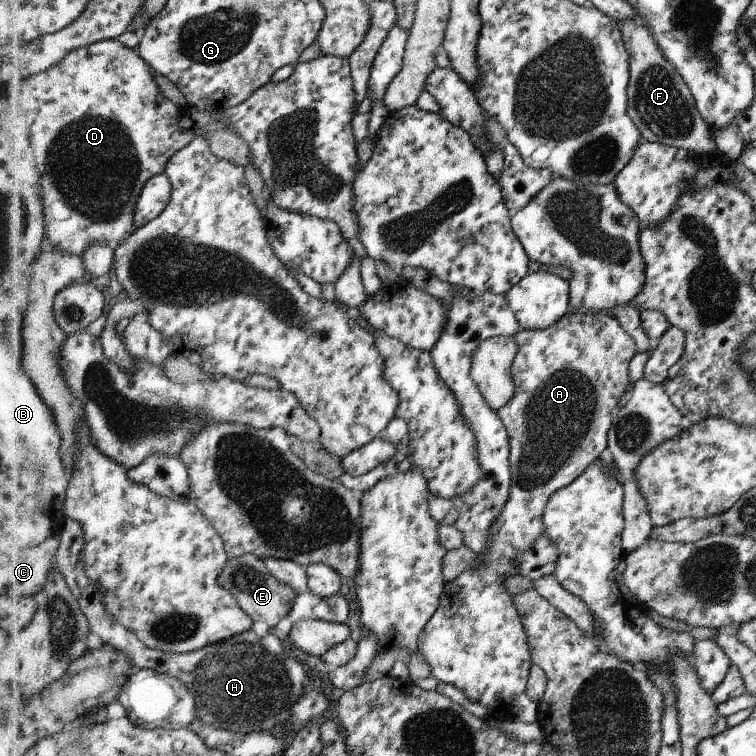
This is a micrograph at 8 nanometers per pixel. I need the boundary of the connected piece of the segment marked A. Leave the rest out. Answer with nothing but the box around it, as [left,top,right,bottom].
[418,311,637,723]

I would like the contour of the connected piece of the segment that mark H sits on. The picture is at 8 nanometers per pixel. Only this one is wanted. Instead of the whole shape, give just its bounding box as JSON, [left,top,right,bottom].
[55,518,307,746]

